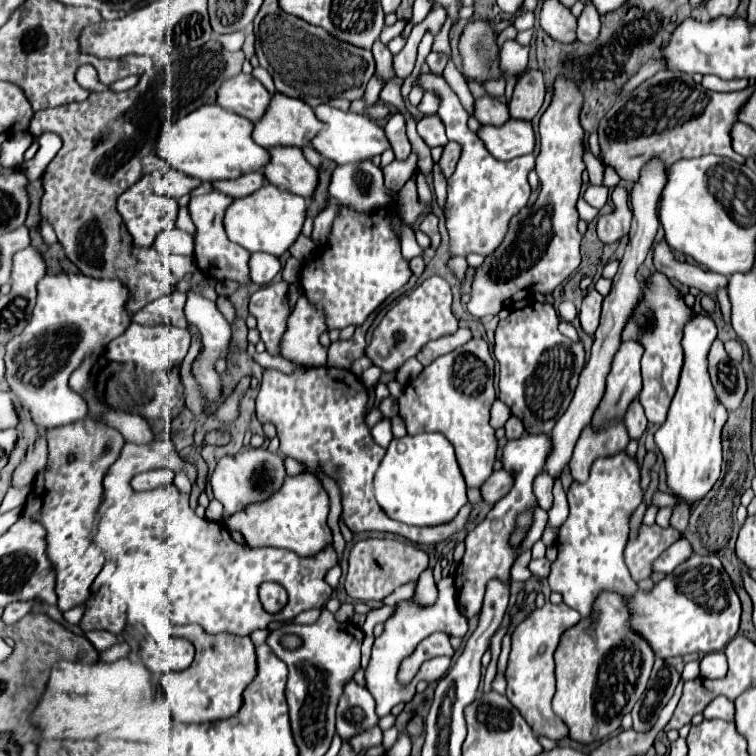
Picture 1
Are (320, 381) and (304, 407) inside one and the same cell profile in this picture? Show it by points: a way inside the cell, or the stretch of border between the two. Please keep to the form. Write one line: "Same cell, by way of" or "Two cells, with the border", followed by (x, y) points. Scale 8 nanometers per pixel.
Same cell, by way of (312, 392)

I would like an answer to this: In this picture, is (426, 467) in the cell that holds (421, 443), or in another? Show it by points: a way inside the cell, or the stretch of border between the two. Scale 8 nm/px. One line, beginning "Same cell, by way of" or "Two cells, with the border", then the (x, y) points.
Same cell, by way of (422, 457)

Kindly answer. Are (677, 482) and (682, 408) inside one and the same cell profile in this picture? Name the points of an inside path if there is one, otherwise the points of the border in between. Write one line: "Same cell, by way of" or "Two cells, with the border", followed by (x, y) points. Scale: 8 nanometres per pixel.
Same cell, by way of (681, 445)

